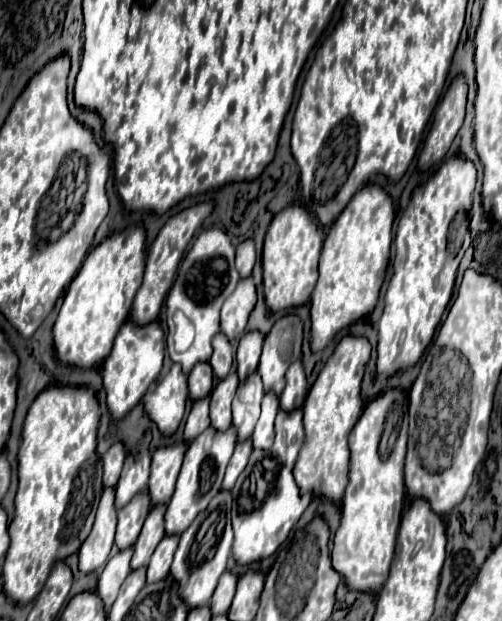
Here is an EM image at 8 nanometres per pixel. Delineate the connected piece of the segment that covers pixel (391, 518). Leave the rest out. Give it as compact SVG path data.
M400 388L386 390L374 400L366 404L362 410L362 416L354 424L350 436L348 436L348 446L350 446L350 482L346 486L346 494L342 498L342 522L340 528L334 536L334 548L332 548L332 566L336 572L340 572L352 590L372 590L378 592L382 584L386 582L388 568L394 556L394 544L396 544L396 534L398 534L398 524L402 516L402 506L404 506L405 485L404 485L404 460L407 452L408 436L406 436L406 446L404 440L398 440L388 459L380 460L378 456L378 442L384 430L384 420L392 404L398 400L398 394L403 393Z

